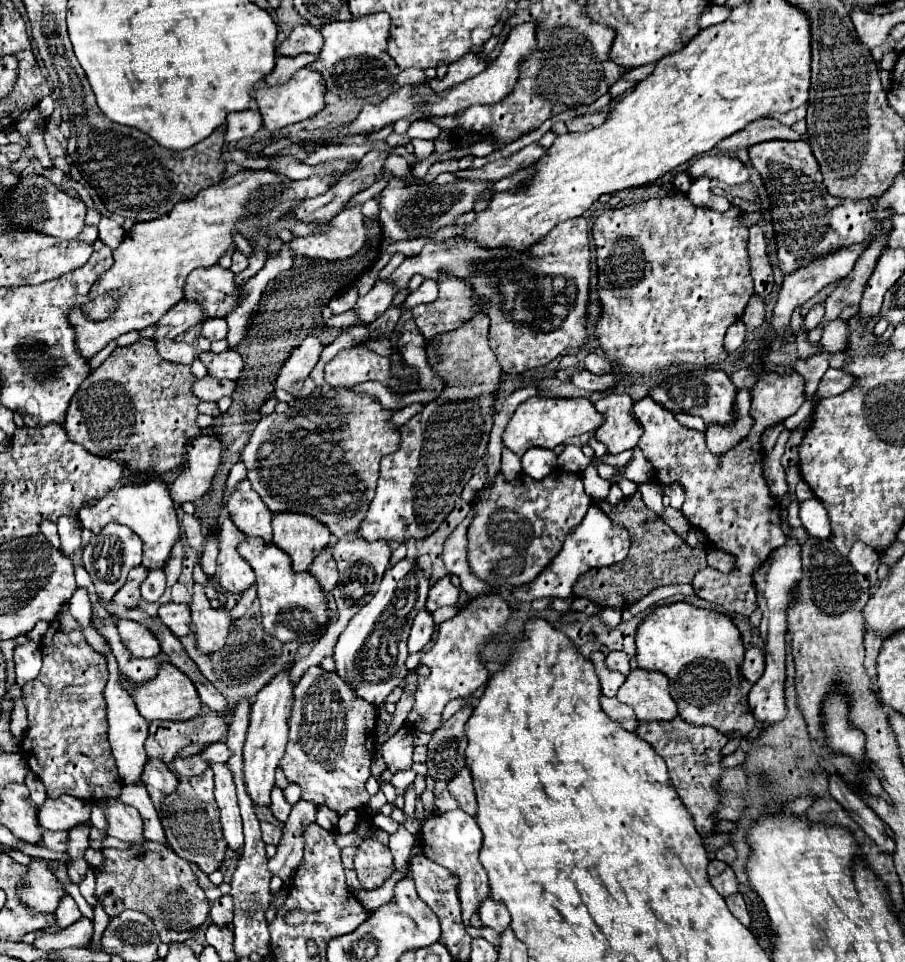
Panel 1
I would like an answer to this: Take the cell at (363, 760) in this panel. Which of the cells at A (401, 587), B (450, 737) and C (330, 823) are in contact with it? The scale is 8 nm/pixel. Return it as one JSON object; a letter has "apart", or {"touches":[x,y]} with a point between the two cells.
{"A":{"touches":[354,689]},"B":"apart","C":{"touches":[329,808]}}

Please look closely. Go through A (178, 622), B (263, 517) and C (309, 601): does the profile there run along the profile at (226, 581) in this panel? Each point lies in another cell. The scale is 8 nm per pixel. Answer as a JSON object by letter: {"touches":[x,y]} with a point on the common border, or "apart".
{"A":"apart","B":{"touches":[236,525]},"C":{"touches":[246,559]}}

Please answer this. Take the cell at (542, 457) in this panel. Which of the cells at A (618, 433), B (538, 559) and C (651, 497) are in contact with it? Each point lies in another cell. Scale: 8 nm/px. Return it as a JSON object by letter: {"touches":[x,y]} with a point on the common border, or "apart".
{"A":"apart","B":{"touches":[540,478]},"C":"apart"}

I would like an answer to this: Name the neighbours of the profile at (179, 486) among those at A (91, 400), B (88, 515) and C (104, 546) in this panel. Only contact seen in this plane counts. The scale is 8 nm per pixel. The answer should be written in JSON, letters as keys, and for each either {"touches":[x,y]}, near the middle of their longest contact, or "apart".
{"A":{"touches":[185,453]},"B":{"touches":[171,497]},"C":"apart"}

